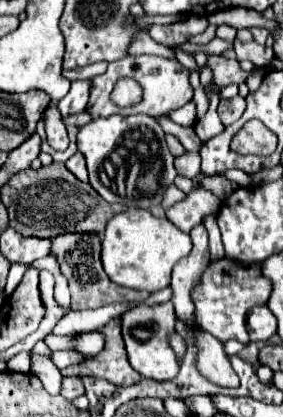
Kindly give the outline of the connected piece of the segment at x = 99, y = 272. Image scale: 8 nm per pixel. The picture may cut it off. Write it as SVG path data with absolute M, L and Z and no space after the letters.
M65 233L65 235L59 235L59 237L53 239L51 253L57 255L61 271L69 279L71 309L83 311L83 309L95 309L95 307L109 305L109 303L119 303L119 301L143 301L143 299L149 297L149 293L145 293L145 291L133 291L133 289L125 289L125 287L115 285L107 277L107 273L103 271L99 251L101 251L101 241L99 241L97 235Z

